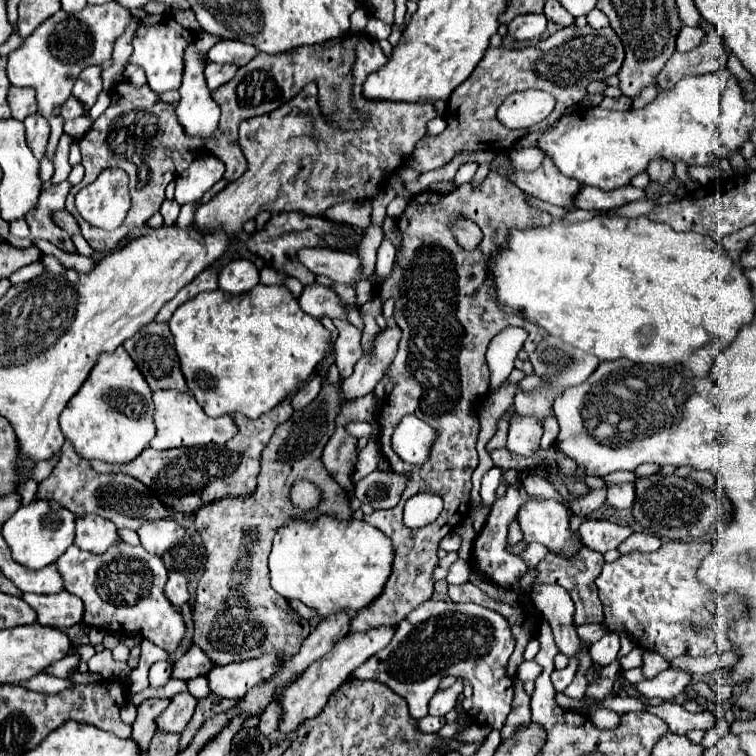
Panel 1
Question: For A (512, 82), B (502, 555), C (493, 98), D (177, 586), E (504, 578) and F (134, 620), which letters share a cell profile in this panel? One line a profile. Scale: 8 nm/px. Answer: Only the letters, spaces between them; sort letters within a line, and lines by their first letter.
A C
B E
D
F

